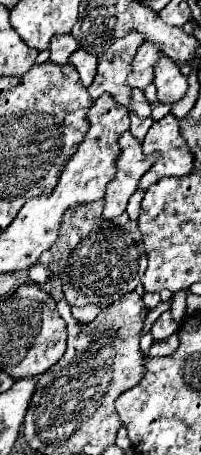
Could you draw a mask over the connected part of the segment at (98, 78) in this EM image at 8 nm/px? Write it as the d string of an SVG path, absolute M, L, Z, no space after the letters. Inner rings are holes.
M133 31L123 39L117 39L101 57L99 57L99 67L97 67L97 75L93 79L93 83L89 85L89 97L95 101L97 97L101 97L103 93L109 93L117 103L123 103L125 107L129 105L129 97L131 97L131 87L127 85L127 75L131 73L131 59L139 49L139 33Z

